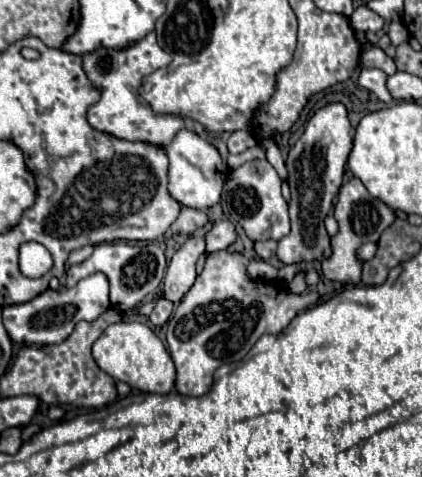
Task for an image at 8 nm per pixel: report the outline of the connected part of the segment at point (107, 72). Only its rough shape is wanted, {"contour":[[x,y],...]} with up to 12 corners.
{"contour":[[149,33],[81,55],[101,93],[89,123],[125,141],[171,143],[183,119],[155,115],[145,75],[171,63]]}

